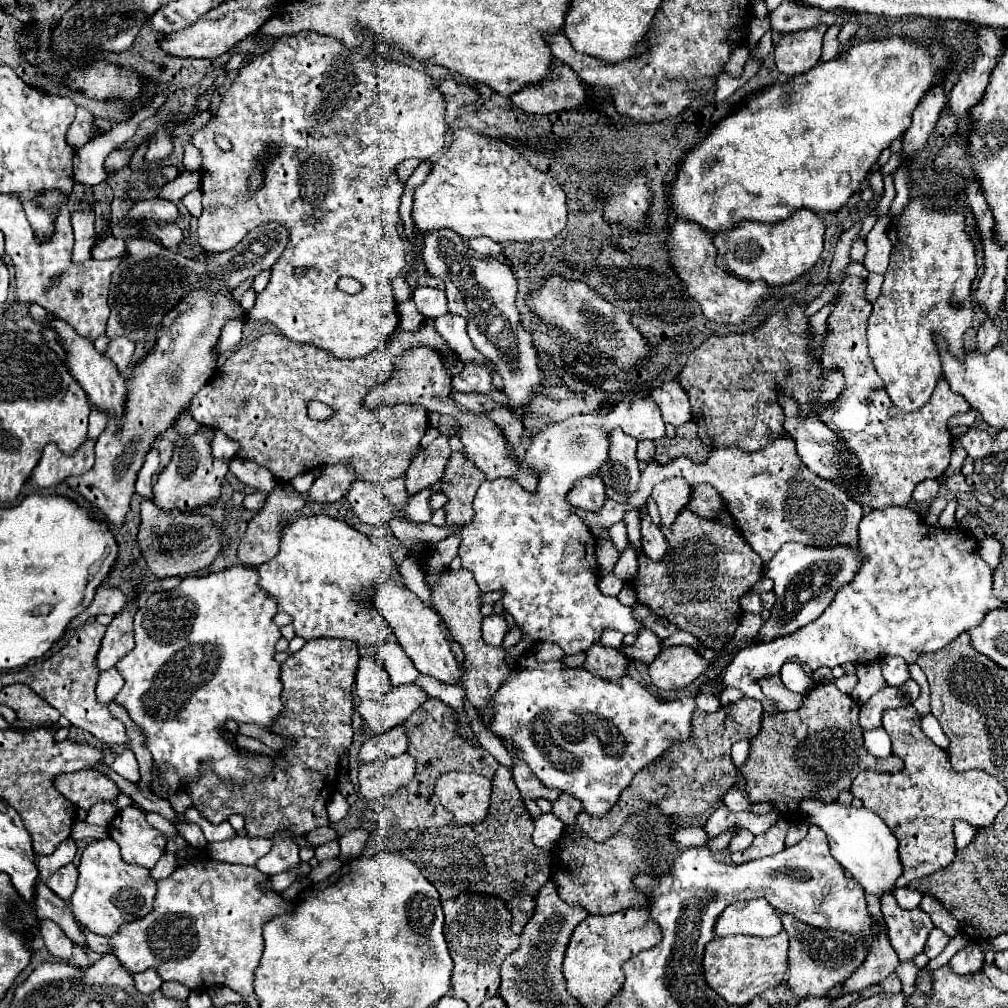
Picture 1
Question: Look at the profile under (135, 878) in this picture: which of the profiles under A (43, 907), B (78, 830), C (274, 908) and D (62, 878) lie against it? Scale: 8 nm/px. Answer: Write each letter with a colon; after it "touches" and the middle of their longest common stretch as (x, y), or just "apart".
A: touches (72, 913)
B: touches (102, 838)
C: touches (122, 923)
D: touches (76, 883)

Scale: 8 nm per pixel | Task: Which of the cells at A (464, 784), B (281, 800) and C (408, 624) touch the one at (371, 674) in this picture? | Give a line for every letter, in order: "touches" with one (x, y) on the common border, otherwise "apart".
A: apart
B: touches (356, 670)
C: apart

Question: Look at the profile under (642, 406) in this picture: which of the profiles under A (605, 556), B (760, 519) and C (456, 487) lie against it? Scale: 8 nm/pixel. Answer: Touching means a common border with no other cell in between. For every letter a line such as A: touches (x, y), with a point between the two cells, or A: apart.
A: touches (596, 559)
B: touches (590, 529)
C: touches (472, 505)

